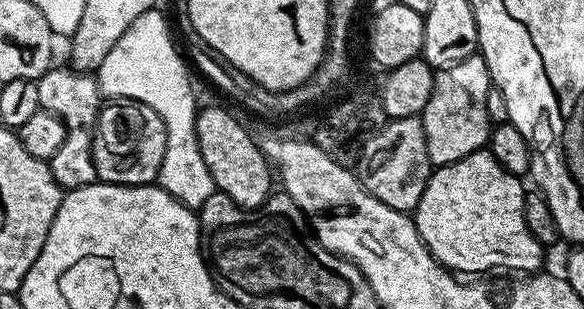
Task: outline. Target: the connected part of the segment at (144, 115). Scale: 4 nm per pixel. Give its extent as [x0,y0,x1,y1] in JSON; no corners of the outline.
[93,99,166,185]

